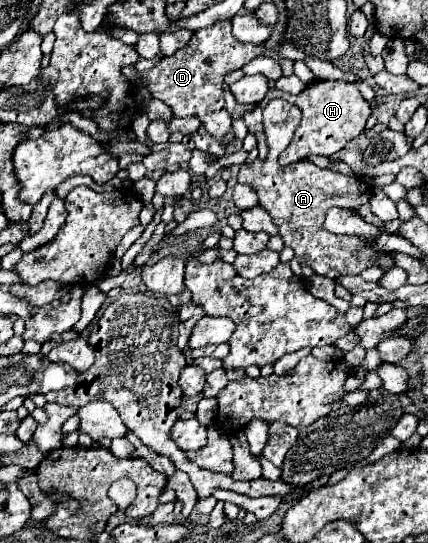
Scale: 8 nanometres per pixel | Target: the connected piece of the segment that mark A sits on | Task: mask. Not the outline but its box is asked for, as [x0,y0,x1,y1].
[238,156,392,278]

